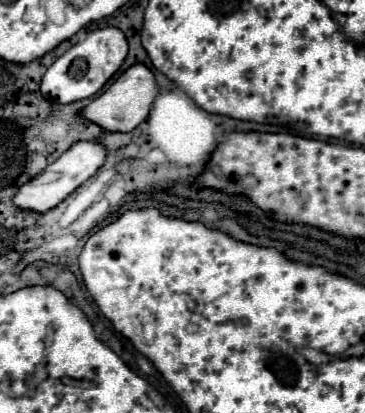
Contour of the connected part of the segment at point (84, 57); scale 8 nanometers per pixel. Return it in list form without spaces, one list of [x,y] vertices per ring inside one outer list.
[[[99,28],[89,32],[83,42],[69,48],[61,58],[57,58],[47,68],[41,80],[43,98],[59,104],[71,104],[75,100],[83,100],[97,94],[111,80],[111,76],[121,68],[127,50],[129,50],[127,38],[119,28]]]

